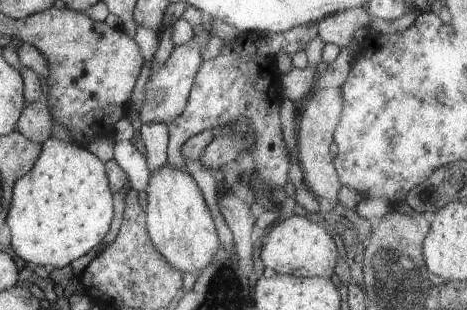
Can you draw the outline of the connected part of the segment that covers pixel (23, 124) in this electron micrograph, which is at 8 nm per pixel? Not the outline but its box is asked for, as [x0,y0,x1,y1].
[16,97,54,144]

